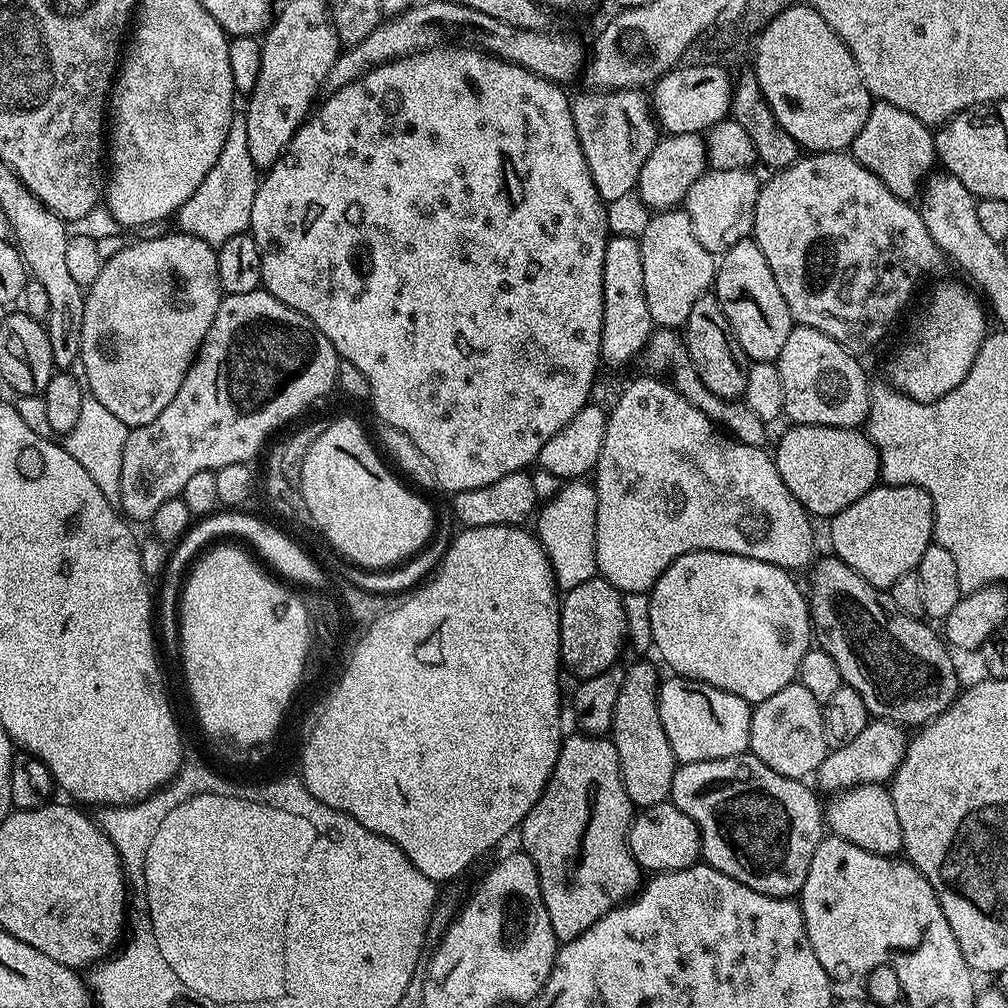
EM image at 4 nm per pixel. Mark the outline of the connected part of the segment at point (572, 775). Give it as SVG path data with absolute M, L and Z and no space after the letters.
M575 734L576 736L565 735L560 745L560 753L556 759L554 770L548 779L548 785L545 786L544 792L538 798L538 802L534 802L534 806L530 810L530 814L526 814L523 824L518 829L518 837L522 843L523 851L528 853L528 857L534 862L534 866L538 870L538 882L542 890L542 902L546 906L546 914L550 914L550 926L554 930L557 941L567 942L578 938L590 926L594 926L594 922L598 922L598 918L602 918L612 908L619 908L629 898L637 895L638 889L641 887L642 869L636 863L636 859L632 856L632 851L628 848L628 827L632 825L634 815L634 805L632 800L626 794L624 789L624 779L620 773L620 759L618 758L618 750L614 747L611 739L602 736L589 736L587 734Z

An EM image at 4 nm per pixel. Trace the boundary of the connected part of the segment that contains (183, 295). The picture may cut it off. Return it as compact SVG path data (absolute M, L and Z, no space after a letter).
M172 230L169 236L152 236L149 240L138 241L137 244L125 243L124 248L118 250L118 254L104 262L98 278L94 278L94 282L86 289L82 314L82 350L78 364L81 369L84 367L82 380L87 391L94 398L98 398L98 402L102 402L102 406L106 406L106 410L115 414L130 430L146 426L146 422L154 422L154 418L158 418L158 414L162 414L162 410L166 410L166 406L174 402L174 394L178 394L178 386L182 386L190 366L196 361L196 352L206 338L206 330L210 330L210 322L214 322L214 314L218 314L221 299L218 252L213 245L202 242L202 238L194 238L189 232Z

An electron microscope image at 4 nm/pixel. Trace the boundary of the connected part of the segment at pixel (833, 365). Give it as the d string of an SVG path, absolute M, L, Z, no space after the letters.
M793 327L782 354L774 362L782 378L784 395L784 416L792 424L821 424L835 428L860 428L868 418L868 389L870 379L864 368L855 360L853 353L844 348L834 338L822 334L813 328Z

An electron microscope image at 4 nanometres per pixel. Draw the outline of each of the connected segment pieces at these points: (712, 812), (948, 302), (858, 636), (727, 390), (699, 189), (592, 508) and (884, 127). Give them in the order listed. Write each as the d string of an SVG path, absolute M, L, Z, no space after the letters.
M746 751L730 758L680 764L674 774L670 800L682 814L694 818L700 831L700 851L709 866L750 886L750 890L758 890L758 894L792 898L802 890L810 858L814 858L814 850L826 836L821 797L806 785L804 780L786 778L778 770L770 770L766 762Z
M944 284L933 290L932 301L924 312L920 329L888 364L887 379L897 392L905 392L918 402L930 404L950 394L950 390L970 374L970 366L974 366L974 358L986 335L986 308L981 304L960 284Z
M834 554L827 555L821 555L813 563L810 569L812 593L809 591L806 596L815 643L826 650L830 658L834 658L844 684L858 690L862 702L866 702L869 717L891 720L893 724L901 726L923 726L937 720L962 691L960 676L956 673L955 662L952 661L953 653L942 639L941 633L937 629L935 632L932 629L935 627L923 619L902 614L902 610L894 606L891 591L876 588L866 582L862 574L850 570L846 562L842 562Z
M707 292L694 302L682 339L695 372L708 390L725 400L739 399L743 395L750 364L734 338L732 327L715 293Z
M746 168L717 172L709 170L698 178L698 182L694 182L694 186L690 186L686 211L690 214L698 242L702 242L708 252L723 254L739 240L747 240L752 236L754 210L761 186L761 181L756 180L754 173Z
M583 479L563 485L557 496L548 500L548 505L539 509L535 517L535 535L546 550L550 566L556 575L557 589L567 590L579 586L597 575L596 570L596 511L598 498L596 489Z
M883 102L873 103L866 126L858 130L858 138L854 138L850 154L875 174L886 190L909 202L917 199L926 177L938 164L933 129L914 118L914 114L906 114L906 110L898 110L898 106Z

